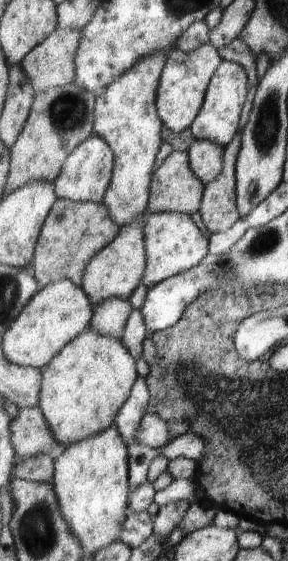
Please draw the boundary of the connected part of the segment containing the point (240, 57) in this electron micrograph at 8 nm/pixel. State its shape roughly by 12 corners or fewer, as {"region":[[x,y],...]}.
{"region":[[239,38],[218,49],[225,61],[238,62],[247,72],[249,95],[241,111],[245,129],[256,95],[256,58]]}

